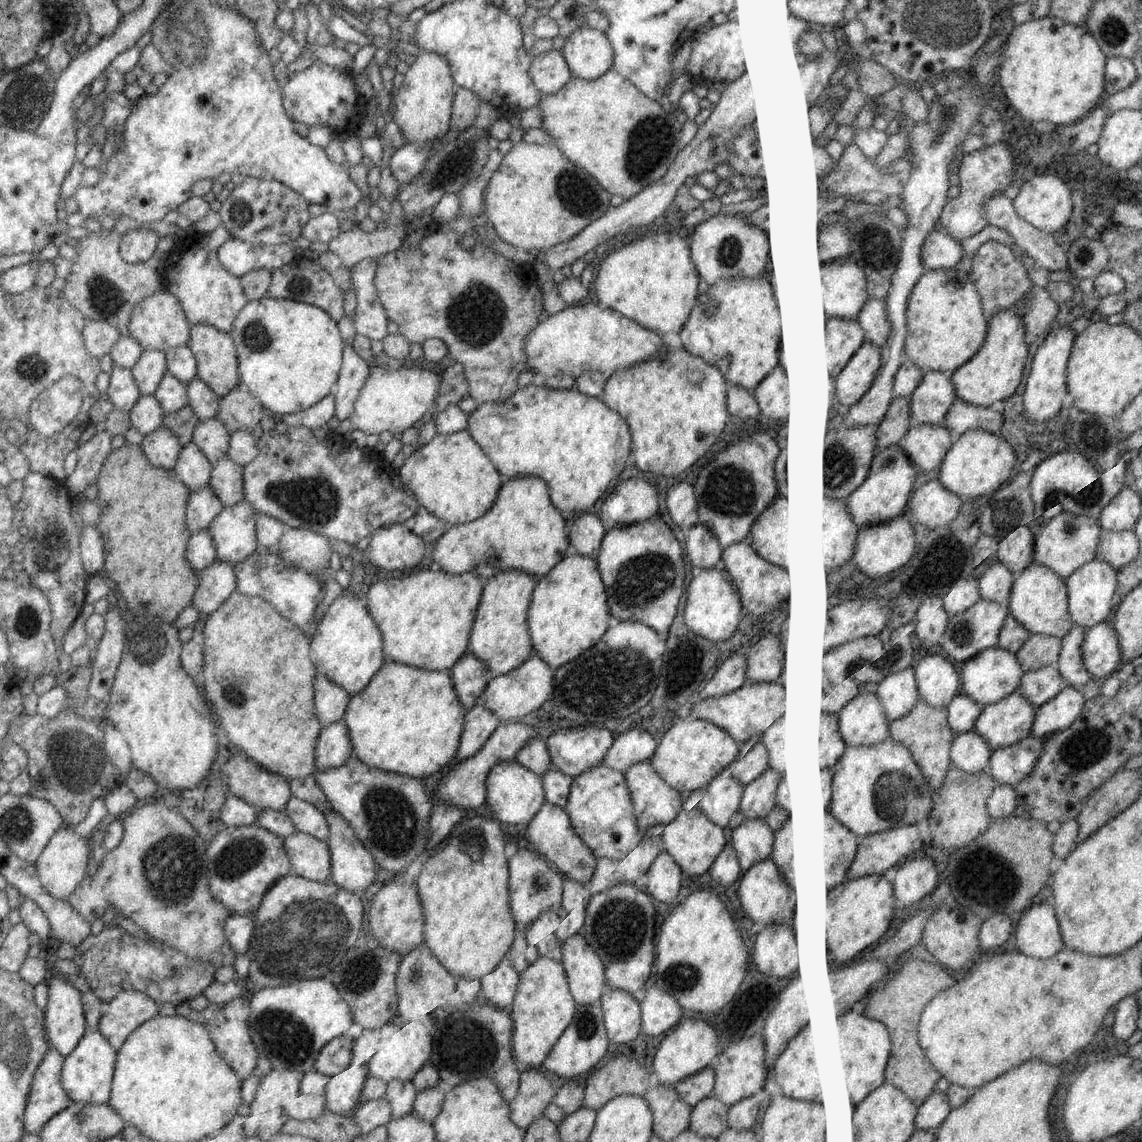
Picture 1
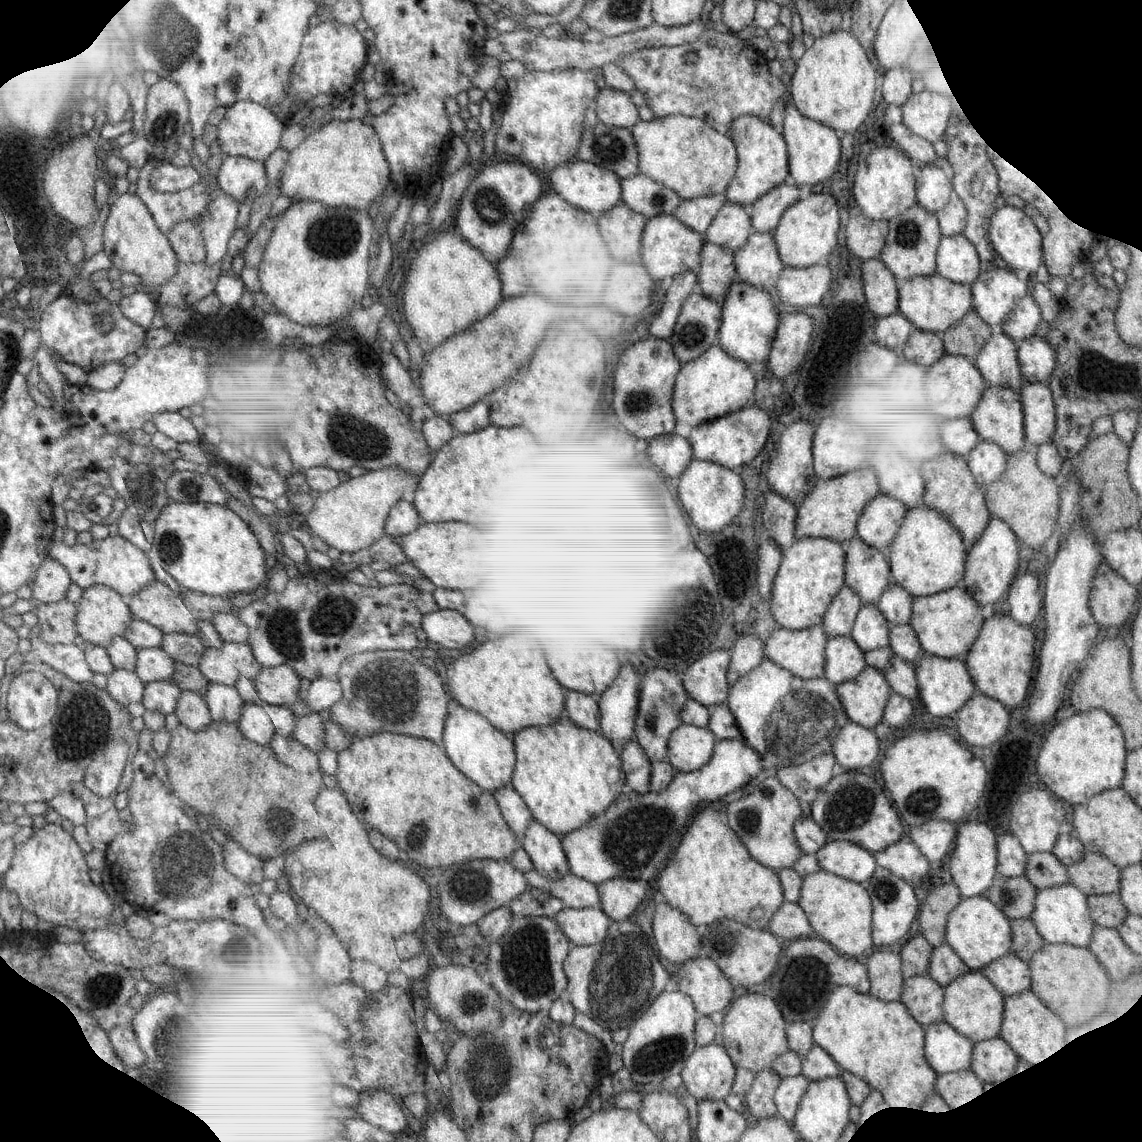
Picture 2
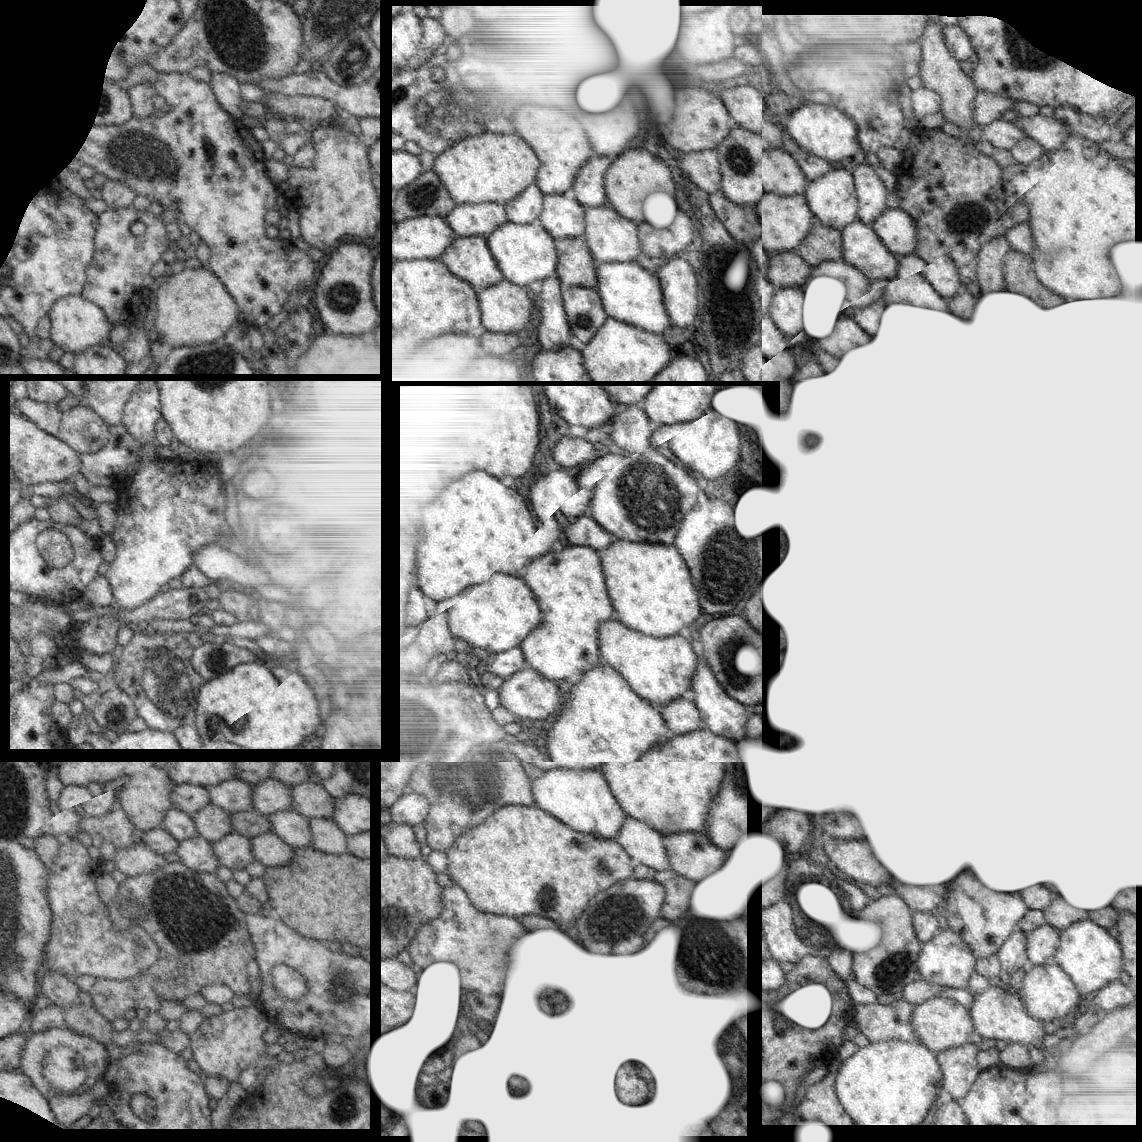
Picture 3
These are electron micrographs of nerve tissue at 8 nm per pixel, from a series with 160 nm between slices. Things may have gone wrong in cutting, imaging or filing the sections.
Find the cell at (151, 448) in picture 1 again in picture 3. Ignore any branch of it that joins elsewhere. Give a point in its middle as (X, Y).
(269, 850)

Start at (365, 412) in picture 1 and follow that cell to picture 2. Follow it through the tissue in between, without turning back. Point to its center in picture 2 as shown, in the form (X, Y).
(347, 520)

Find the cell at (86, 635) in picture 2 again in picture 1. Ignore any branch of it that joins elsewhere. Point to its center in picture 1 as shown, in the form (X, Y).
(158, 325)

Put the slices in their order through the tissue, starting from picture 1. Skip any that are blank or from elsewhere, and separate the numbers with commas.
1, 2, 3

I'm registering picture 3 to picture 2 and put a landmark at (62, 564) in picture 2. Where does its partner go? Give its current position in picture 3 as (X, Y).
(84, 780)

